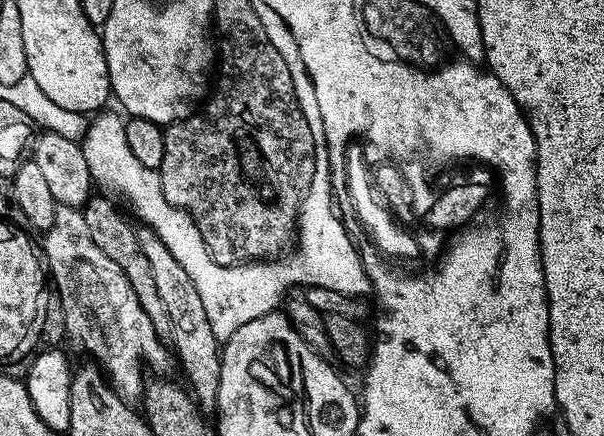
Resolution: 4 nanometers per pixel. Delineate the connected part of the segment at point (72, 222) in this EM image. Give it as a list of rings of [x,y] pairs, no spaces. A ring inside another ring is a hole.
[[[57,206],[53,225],[43,239],[42,255],[54,284],[55,298],[56,295],[60,298],[57,300],[64,314],[67,338],[81,343],[97,359],[93,360],[102,368],[121,399],[139,400],[146,382],[140,358],[149,355],[152,359],[160,359],[164,355],[164,347],[134,289],[130,289],[126,273],[122,273],[122,269],[118,269],[118,265],[114,265],[114,261],[110,261],[94,241],[90,241],[83,210]]]

